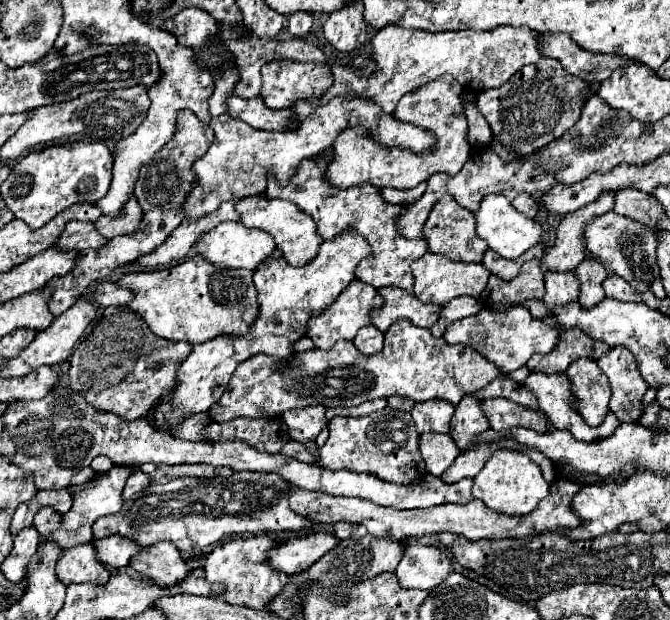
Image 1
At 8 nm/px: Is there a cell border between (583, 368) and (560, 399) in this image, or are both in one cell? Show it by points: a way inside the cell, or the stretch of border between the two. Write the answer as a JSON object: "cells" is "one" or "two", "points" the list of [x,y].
{"cells":"two","points":[[565,373],[565,376],[570,380],[570,389],[574,398],[573,406],[590,427],[602,425],[609,412]]}

